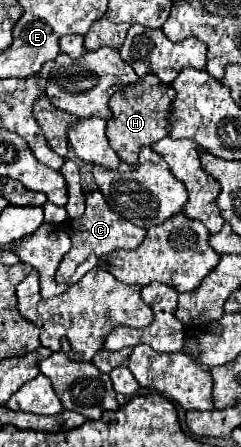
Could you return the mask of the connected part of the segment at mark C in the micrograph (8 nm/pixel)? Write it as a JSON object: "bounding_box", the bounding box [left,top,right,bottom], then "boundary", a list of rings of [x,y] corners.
{"bounding_box":[55,190,145,282],"boundary":[[[93,190],[89,192],[87,196],[87,208],[85,208],[85,214],[83,218],[79,220],[67,220],[67,232],[71,236],[71,242],[73,242],[73,250],[67,252],[59,264],[59,270],[57,270],[57,276],[55,280],[59,282],[69,282],[69,278],[75,274],[77,266],[83,264],[89,256],[105,256],[105,254],[111,254],[113,250],[135,250],[141,246],[141,242],[145,240],[145,230],[143,228],[137,228],[135,224],[123,220],[121,216],[117,216],[105,202],[103,194],[99,190]]]}

